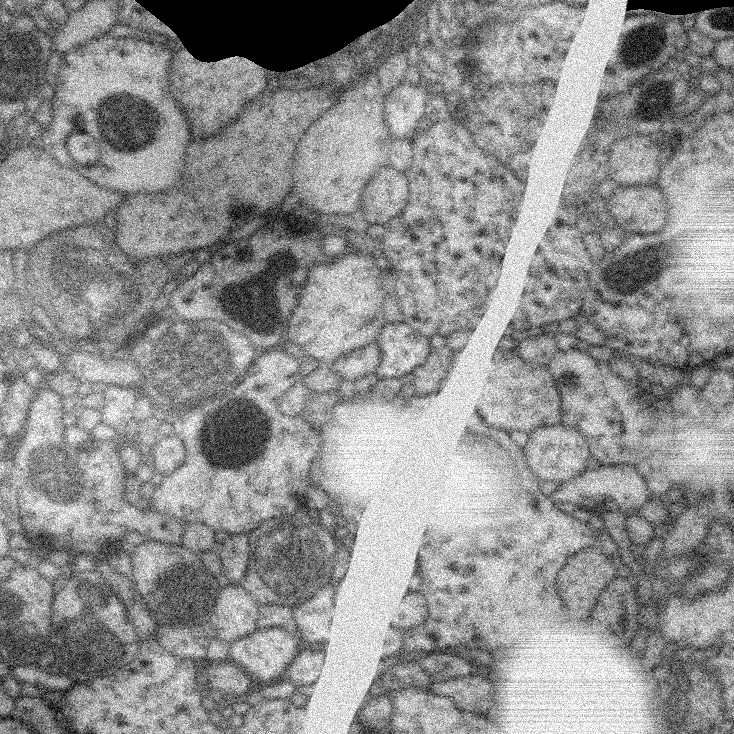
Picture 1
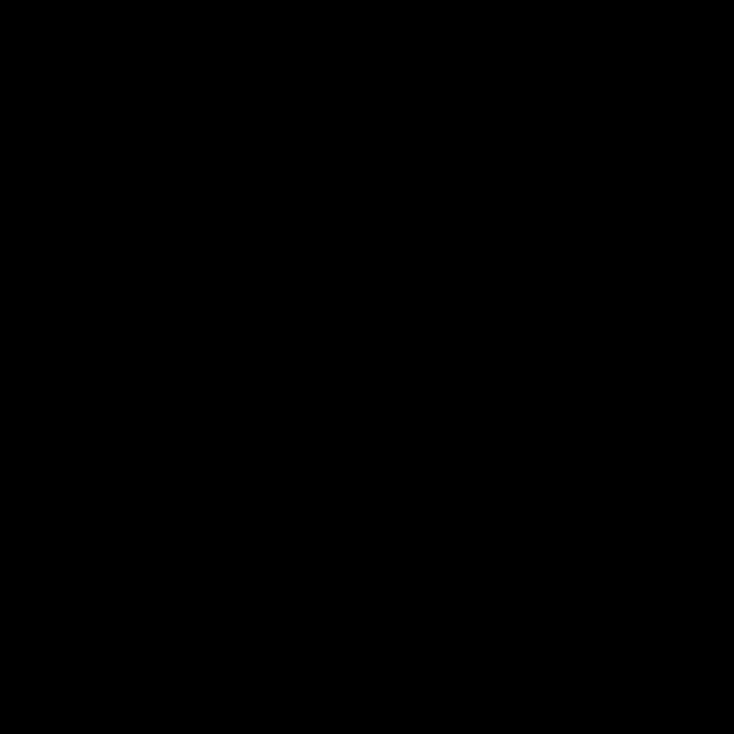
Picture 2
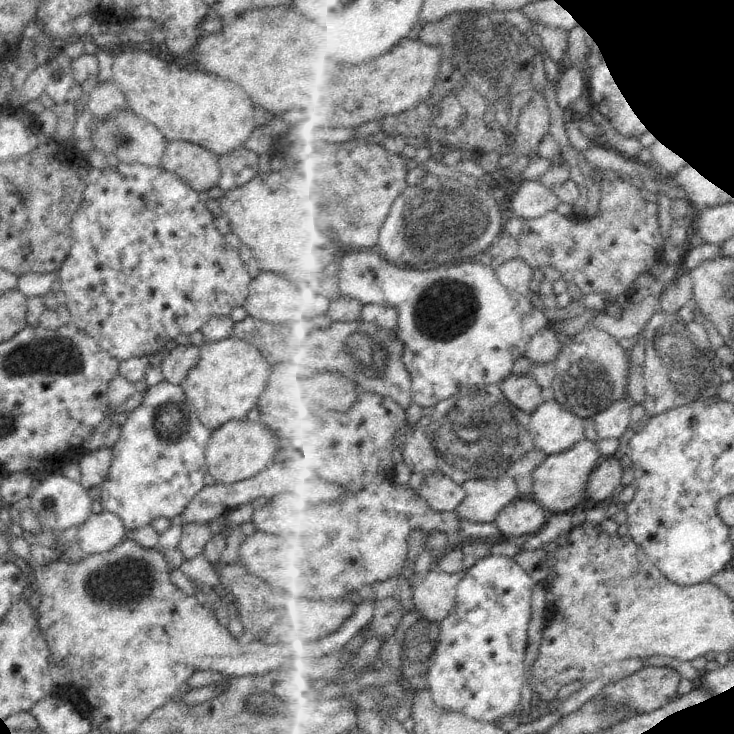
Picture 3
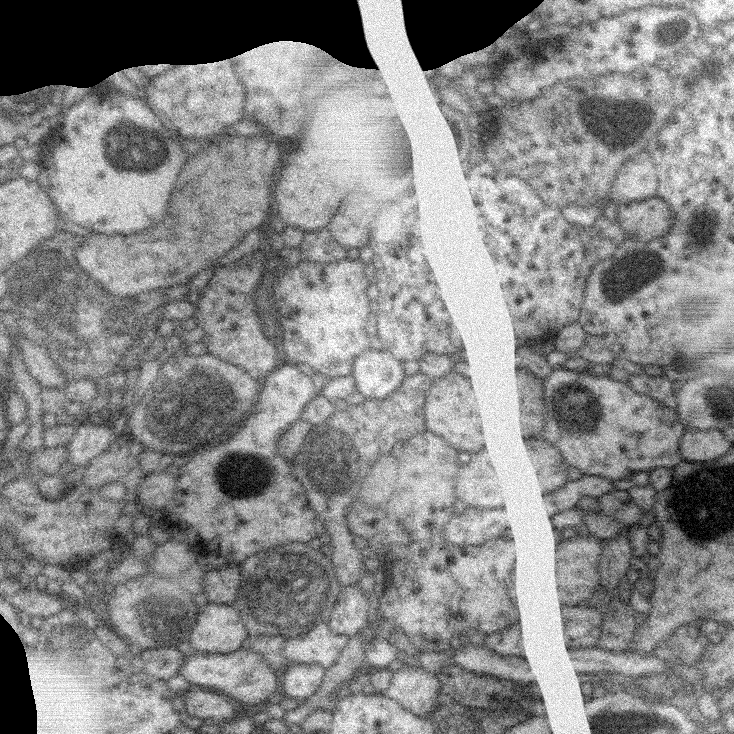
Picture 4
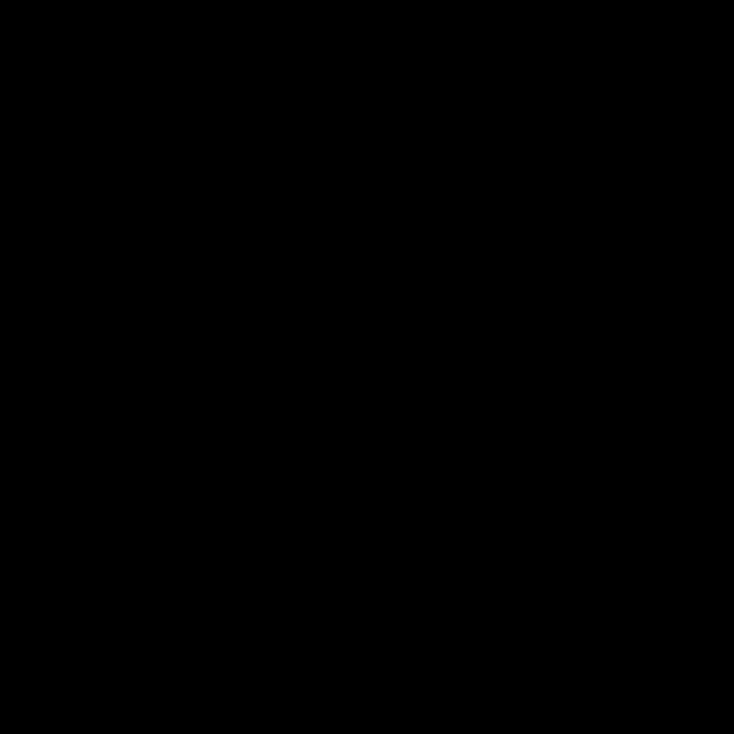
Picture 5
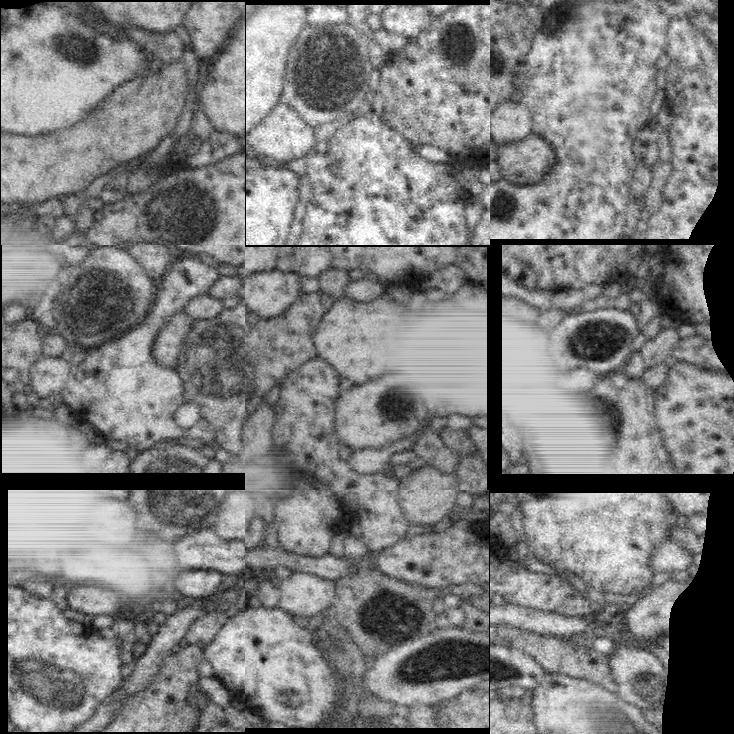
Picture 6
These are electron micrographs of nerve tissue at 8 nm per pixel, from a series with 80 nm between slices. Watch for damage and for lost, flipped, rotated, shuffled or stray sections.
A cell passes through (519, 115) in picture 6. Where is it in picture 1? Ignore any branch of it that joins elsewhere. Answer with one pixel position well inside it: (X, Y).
(633, 162)

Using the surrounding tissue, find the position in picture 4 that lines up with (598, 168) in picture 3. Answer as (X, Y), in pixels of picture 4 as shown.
(25, 453)

